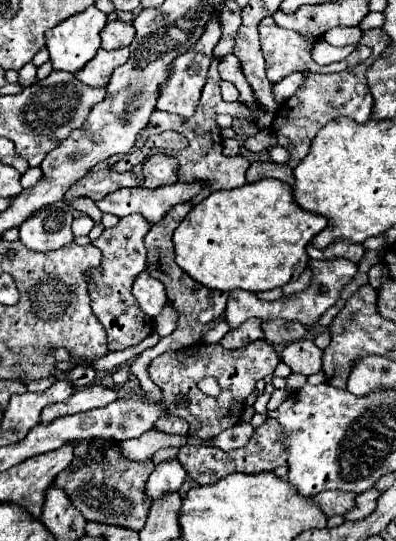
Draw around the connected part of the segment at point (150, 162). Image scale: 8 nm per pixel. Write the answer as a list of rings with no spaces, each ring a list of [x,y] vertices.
[[[154,154],[144,162],[144,188],[158,188],[178,182],[178,160],[166,154]]]

